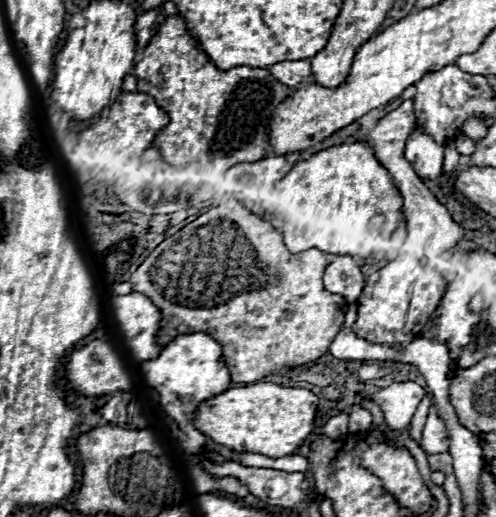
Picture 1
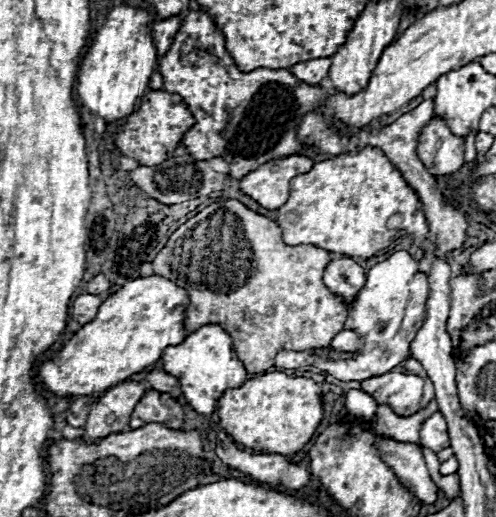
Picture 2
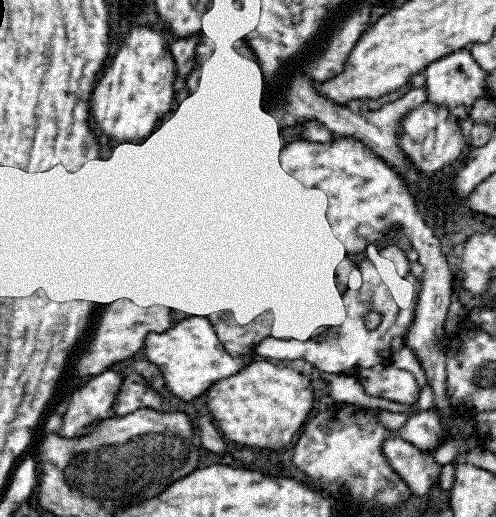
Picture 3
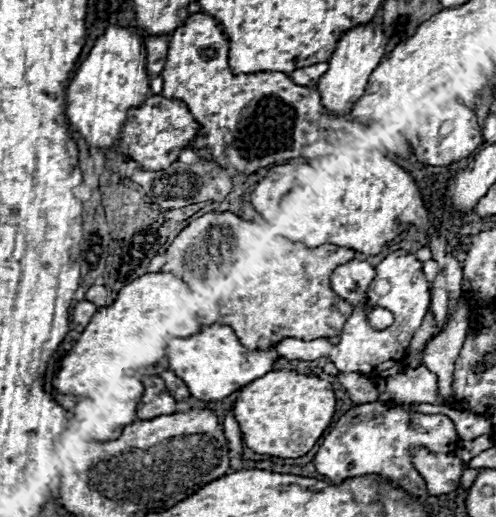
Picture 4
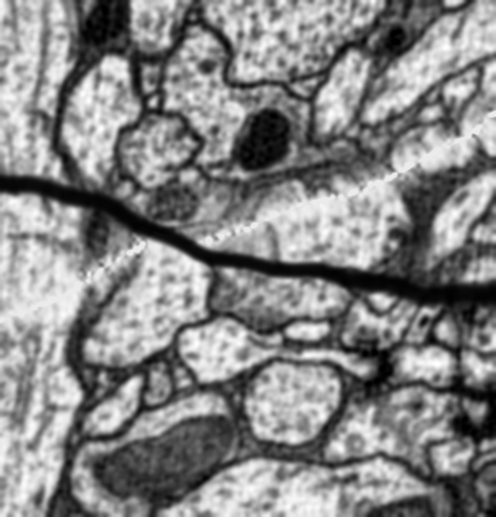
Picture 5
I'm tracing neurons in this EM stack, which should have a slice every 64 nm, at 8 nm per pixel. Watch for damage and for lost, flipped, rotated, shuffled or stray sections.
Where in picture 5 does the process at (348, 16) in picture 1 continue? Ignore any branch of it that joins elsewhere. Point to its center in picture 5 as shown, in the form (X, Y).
(336, 106)

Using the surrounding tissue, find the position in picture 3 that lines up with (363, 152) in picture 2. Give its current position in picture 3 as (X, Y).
(341, 136)

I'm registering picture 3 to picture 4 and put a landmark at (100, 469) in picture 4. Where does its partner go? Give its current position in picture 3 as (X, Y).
(80, 465)

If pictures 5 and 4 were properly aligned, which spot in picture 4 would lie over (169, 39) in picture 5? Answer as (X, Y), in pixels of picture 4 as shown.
(174, 26)

